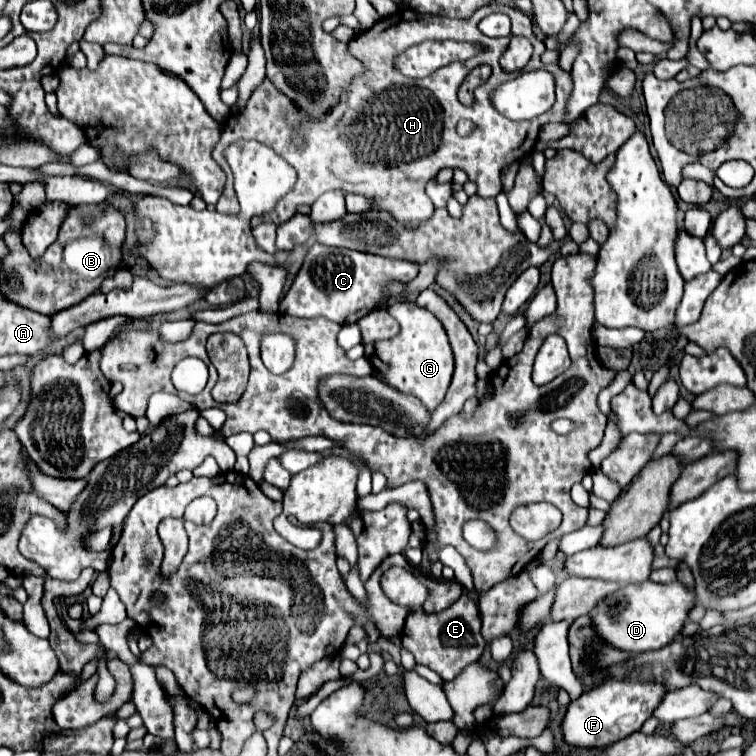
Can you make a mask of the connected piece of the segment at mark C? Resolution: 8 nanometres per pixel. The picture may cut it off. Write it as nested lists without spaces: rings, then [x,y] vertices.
[[[313,244],[285,296],[279,302],[279,312],[289,316],[325,316],[337,324],[353,324],[361,316],[377,308],[385,298],[389,282],[411,282],[419,272],[417,264],[405,260],[393,260],[367,252],[333,248],[325,244]]]

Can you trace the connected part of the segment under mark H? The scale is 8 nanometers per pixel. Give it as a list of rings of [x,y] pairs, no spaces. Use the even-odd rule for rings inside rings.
[[[497,2],[479,8],[469,20],[451,20],[451,18],[445,18],[445,16],[431,16],[431,14],[421,16],[421,14],[409,10],[409,8],[407,8],[407,10],[399,10],[397,14],[391,14],[391,16],[379,20],[373,28],[363,30],[363,32],[359,32],[355,38],[351,38],[351,40],[347,42],[347,52],[349,52],[353,58],[357,58],[357,60],[365,66],[367,72],[353,78],[353,82],[351,82],[351,86],[349,86],[349,94],[343,92],[341,98],[339,98],[339,104],[337,104],[329,114],[323,114],[323,118],[305,116],[285,94],[281,94],[281,92],[275,88],[275,84],[273,84],[269,78],[265,78],[263,84],[259,84],[259,86],[253,90],[253,94],[251,94],[251,98],[249,98],[245,110],[243,110],[239,116],[229,118],[229,122],[225,122],[221,140],[217,142],[217,146],[215,146],[215,150],[213,150],[213,158],[217,160],[217,164],[219,164],[219,166],[225,170],[225,174],[227,174],[227,184],[225,184],[223,196],[221,196],[219,202],[217,202],[217,212],[221,212],[221,214],[237,214],[237,212],[239,212],[239,202],[237,202],[235,190],[233,190],[233,186],[231,186],[231,170],[229,170],[229,164],[227,164],[227,160],[225,160],[225,156],[223,156],[223,150],[225,150],[229,144],[237,142],[237,140],[257,140],[257,142],[261,142],[261,144],[273,148],[279,156],[283,156],[283,158],[297,170],[297,176],[299,176],[299,178],[297,178],[297,186],[293,188],[291,196],[285,196],[285,200],[281,200],[281,202],[277,204],[277,210],[269,212],[267,218],[263,218],[263,220],[253,220],[251,226],[255,226],[255,224],[259,224],[259,222],[265,222],[265,220],[279,226],[279,224],[283,224],[283,222],[287,222],[289,218],[295,216],[297,206],[315,202],[315,198],[319,198],[319,196],[321,196],[323,192],[327,192],[327,190],[345,190],[345,192],[363,194],[363,196],[367,196],[367,198],[373,196],[373,198],[377,200],[377,208],[389,210],[389,212],[391,212],[397,220],[401,220],[401,222],[417,224],[417,222],[429,218],[429,216],[433,214],[433,210],[435,210],[433,204],[425,200],[425,194],[421,194],[421,190],[423,190],[425,184],[427,184],[439,170],[443,170],[443,168],[461,168],[461,170],[465,170],[467,176],[469,176],[469,180],[477,184],[477,196],[481,196],[481,198],[495,198],[495,196],[503,190],[503,184],[501,184],[501,170],[503,170],[505,166],[517,162],[519,158],[523,158],[523,156],[527,156],[527,154],[531,152],[531,148],[533,148],[535,142],[537,142],[537,130],[539,130],[543,124],[559,122],[559,120],[565,116],[565,112],[567,112],[567,100],[569,100],[571,90],[573,90],[573,82],[571,82],[569,72],[565,72],[565,70],[563,70],[561,66],[557,66],[557,64],[545,66],[545,64],[539,60],[541,54],[545,52],[545,44],[543,44],[543,40],[539,40],[539,38],[533,34],[533,20],[531,20],[525,12],[521,12],[521,10],[517,10],[517,8],[511,8],[511,6],[505,6],[505,4],[497,4]],[[491,12],[503,12],[503,14],[507,14],[507,16],[511,18],[511,24],[513,24],[511,34],[515,34],[515,36],[527,36],[527,38],[533,42],[533,48],[535,48],[535,50],[533,50],[533,58],[531,58],[531,62],[529,62],[523,70],[519,70],[519,72],[503,72],[501,66],[499,66],[499,58],[501,58],[501,54],[503,54],[503,50],[505,50],[505,38],[487,38],[485,34],[479,32],[479,28],[477,28],[479,20],[485,18],[487,14],[491,14]],[[427,38],[461,38],[461,40],[475,40],[475,42],[485,44],[485,46],[487,46],[487,52],[481,54],[481,56],[477,56],[477,58],[465,60],[465,62],[451,62],[451,64],[447,64],[447,66],[443,66],[443,68],[435,70],[433,74],[429,74],[429,76],[425,76],[425,78],[419,78],[419,80],[417,80],[417,78],[405,78],[405,76],[397,74],[397,72],[393,70],[393,54],[399,54],[401,50],[405,50],[405,48],[409,48],[409,46],[413,46],[413,44],[419,44],[419,42],[423,42],[423,40],[427,40]],[[479,64],[491,64],[491,66],[493,66],[491,78],[489,78],[483,86],[479,86],[479,88],[497,88],[497,84],[503,84],[503,82],[507,82],[507,80],[511,80],[511,78],[517,78],[519,74],[529,72],[529,70],[547,70],[547,72],[551,72],[551,74],[555,76],[555,92],[557,92],[557,102],[555,102],[555,106],[553,106],[551,110],[547,110],[545,114],[533,118],[533,120],[523,120],[523,122],[513,122],[513,120],[505,118],[503,114],[499,114],[497,108],[489,102],[489,96],[491,96],[491,94],[487,94],[487,92],[479,92],[479,94],[477,94],[477,102],[475,102],[473,106],[463,106],[463,104],[457,100],[457,90],[459,90],[461,82],[465,80],[465,76],[467,76],[475,66],[479,66]],[[459,118],[471,118],[471,120],[477,124],[477,130],[475,130],[469,138],[457,136],[455,126],[457,126]],[[295,132],[305,140],[305,146],[303,146],[303,148],[295,148],[295,146],[293,146],[293,134],[295,134]]]

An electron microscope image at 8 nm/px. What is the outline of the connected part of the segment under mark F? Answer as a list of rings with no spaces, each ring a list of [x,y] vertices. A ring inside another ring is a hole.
[[[607,680],[597,690],[583,692],[577,700],[573,700],[561,720],[561,734],[565,744],[577,748],[605,748],[613,742],[627,738],[637,732],[643,722],[657,708],[659,698],[665,694],[665,688],[653,688],[645,682],[617,682]]]

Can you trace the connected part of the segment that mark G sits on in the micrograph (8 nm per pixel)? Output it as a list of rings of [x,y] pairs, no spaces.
[[[397,300],[389,306],[389,314],[401,324],[401,332],[391,340],[379,340],[371,346],[365,346],[367,360],[371,366],[383,374],[385,384],[393,386],[403,394],[417,396],[431,412],[443,402],[453,376],[453,352],[447,340],[447,334],[425,308],[417,308],[415,302]]]

